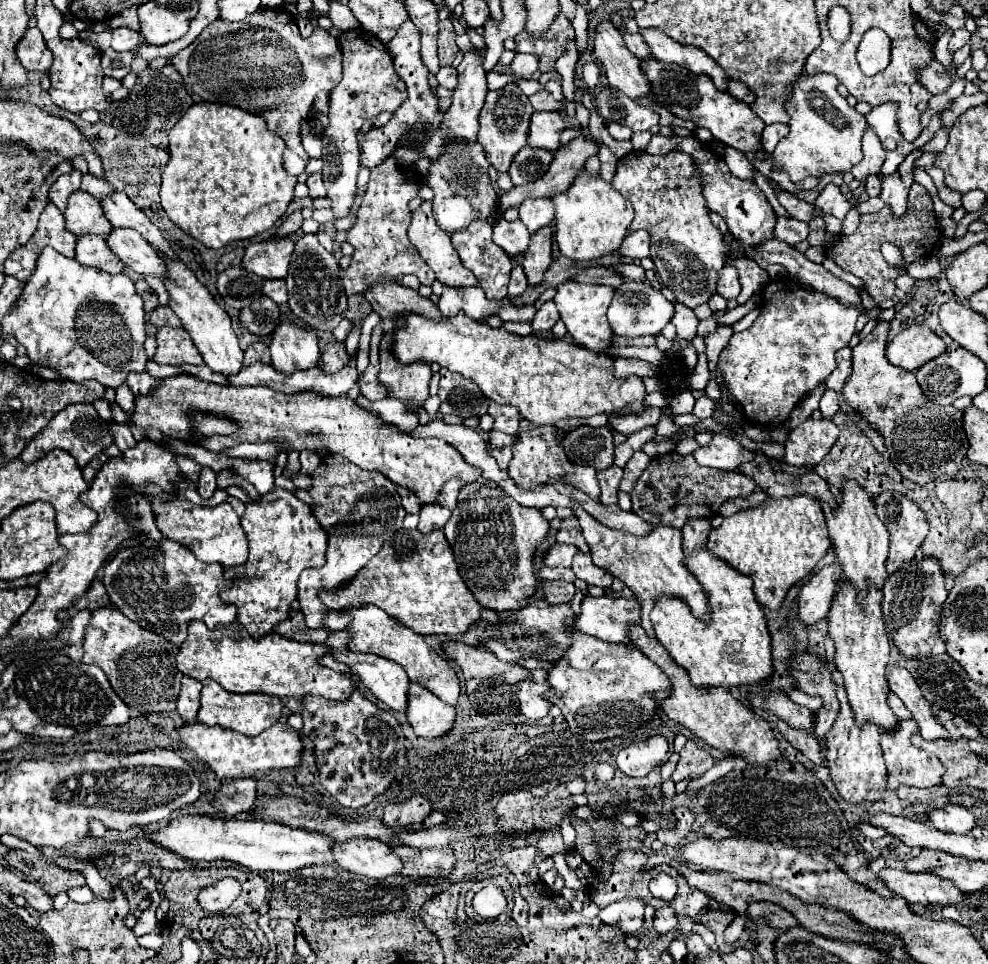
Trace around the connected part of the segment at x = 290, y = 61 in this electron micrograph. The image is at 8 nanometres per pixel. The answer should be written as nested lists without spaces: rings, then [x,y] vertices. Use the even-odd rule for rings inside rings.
[[[263,10],[239,22],[215,20],[211,26],[207,26],[207,30],[199,34],[199,38],[189,48],[183,48],[179,54],[175,54],[175,58],[171,58],[171,64],[181,74],[187,90],[199,100],[231,104],[263,116],[269,130],[279,134],[287,144],[283,152],[283,168],[293,176],[305,172],[309,156],[303,152],[299,122],[303,118],[309,118],[317,92],[333,90],[339,84],[341,74],[339,44],[323,28],[315,28],[309,38],[301,38],[297,24],[287,10]]]

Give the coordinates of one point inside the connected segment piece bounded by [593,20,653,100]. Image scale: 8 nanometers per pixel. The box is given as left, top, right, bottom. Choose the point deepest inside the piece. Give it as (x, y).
(621, 67)

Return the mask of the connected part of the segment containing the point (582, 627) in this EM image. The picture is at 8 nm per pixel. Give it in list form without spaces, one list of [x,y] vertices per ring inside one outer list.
[[[583,596],[581,612],[573,618],[571,628],[583,634],[629,644],[627,628],[641,622],[641,606],[635,598],[609,598],[609,596]]]

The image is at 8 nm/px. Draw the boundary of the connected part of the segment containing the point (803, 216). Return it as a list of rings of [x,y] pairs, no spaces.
[[[775,190],[777,194],[777,200],[779,204],[797,220],[803,220],[803,222],[809,222],[811,220],[811,214],[813,214],[813,204],[807,204],[805,200],[797,198],[795,194],[787,192],[787,190]]]

